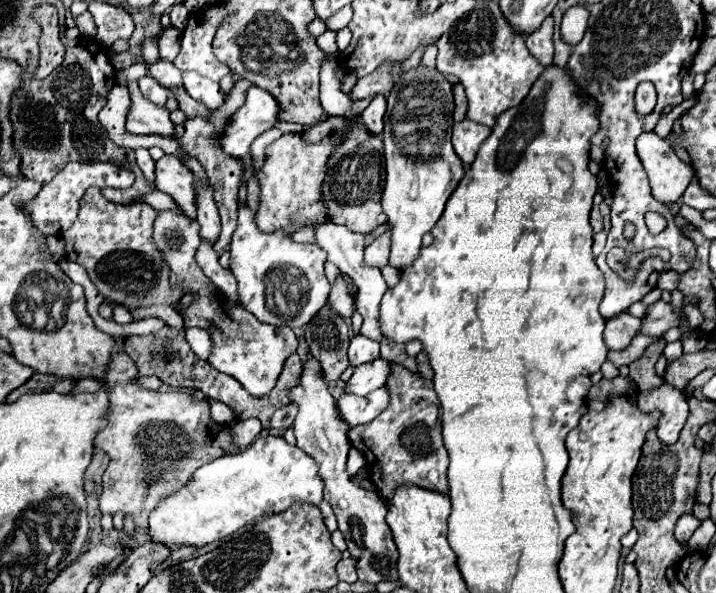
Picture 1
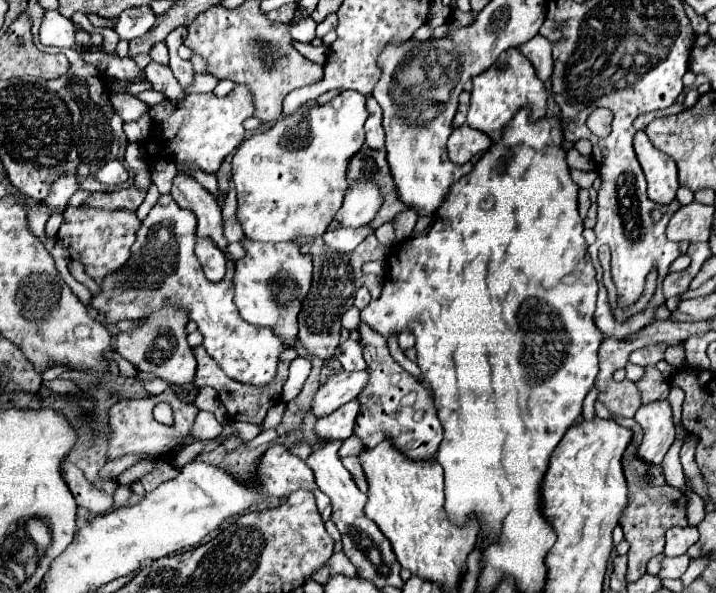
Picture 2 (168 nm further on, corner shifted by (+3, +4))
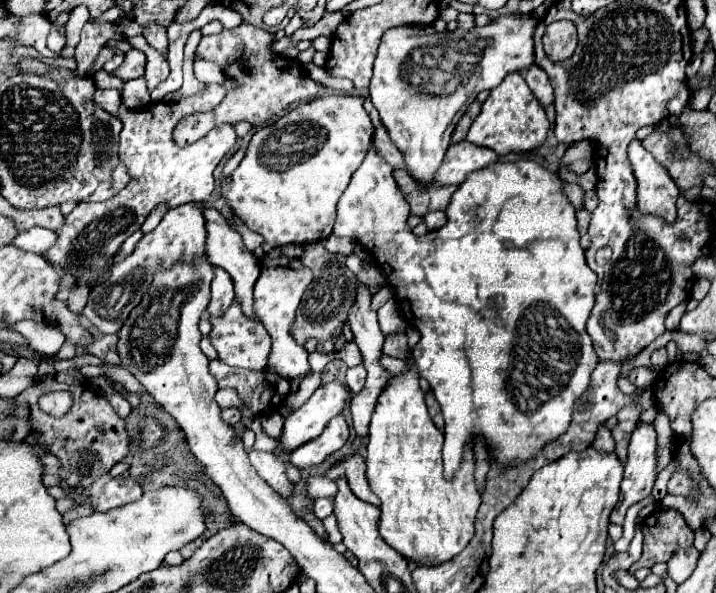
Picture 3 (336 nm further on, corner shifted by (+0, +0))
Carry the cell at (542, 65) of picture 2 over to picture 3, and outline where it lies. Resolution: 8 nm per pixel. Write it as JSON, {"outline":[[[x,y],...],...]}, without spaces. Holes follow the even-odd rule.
{"outline":[[[536,63],[530,65],[528,71],[524,71],[524,79],[526,79],[528,87],[532,89],[532,93],[538,97],[538,101],[544,107],[554,101],[554,91],[552,91],[552,85],[550,85],[550,79]]]}

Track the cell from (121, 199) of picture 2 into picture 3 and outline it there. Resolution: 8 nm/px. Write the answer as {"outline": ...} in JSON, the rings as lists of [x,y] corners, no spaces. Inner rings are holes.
{"outline":[[[210,84],[202,95],[186,97],[176,103],[148,103],[142,111],[132,111],[122,107],[118,119],[124,123],[120,133],[120,159],[126,163],[132,181],[120,191],[120,195],[102,203],[78,203],[60,231],[56,231],[58,241],[46,251],[46,259],[52,265],[60,265],[76,277],[78,285],[94,287],[102,281],[108,257],[112,257],[120,245],[142,227],[148,213],[158,203],[168,203],[168,207],[178,207],[184,203],[204,203],[214,191],[214,169],[222,157],[234,147],[238,135],[232,125],[218,125],[206,137],[198,139],[194,145],[176,145],[172,133],[184,115],[204,113],[214,109],[225,97],[227,90],[218,84]]]}

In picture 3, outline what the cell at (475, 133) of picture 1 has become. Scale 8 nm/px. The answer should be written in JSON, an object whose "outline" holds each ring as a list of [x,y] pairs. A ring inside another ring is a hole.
{"outline":[[[470,141],[452,143],[436,173],[440,185],[460,185],[472,171],[478,171],[490,163],[496,163],[498,155],[492,149],[472,145]]]}

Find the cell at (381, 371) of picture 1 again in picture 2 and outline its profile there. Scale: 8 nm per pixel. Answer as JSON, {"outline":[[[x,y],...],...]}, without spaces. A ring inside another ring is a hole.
{"outline":[[[337,371],[337,373],[331,373],[327,377],[327,381],[321,383],[319,389],[315,391],[313,401],[311,401],[311,413],[317,419],[327,417],[329,413],[339,409],[341,405],[355,399],[357,393],[361,391],[361,385],[365,385],[365,381],[367,381],[365,371],[355,371],[355,373]]]}

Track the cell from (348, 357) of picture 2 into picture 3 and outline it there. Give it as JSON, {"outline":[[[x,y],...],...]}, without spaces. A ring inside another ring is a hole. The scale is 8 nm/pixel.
{"outline":[[[356,365],[356,367],[350,367],[346,371],[346,385],[350,387],[352,393],[358,393],[364,387],[364,381],[366,381],[364,365]]]}

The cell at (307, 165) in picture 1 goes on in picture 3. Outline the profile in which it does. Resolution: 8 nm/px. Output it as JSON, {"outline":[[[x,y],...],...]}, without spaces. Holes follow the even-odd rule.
{"outline":[[[324,95],[324,97],[316,97],[314,101],[308,101],[308,103],[300,103],[296,109],[288,111],[284,117],[280,117],[276,123],[268,125],[268,127],[262,127],[258,129],[254,135],[252,135],[252,141],[246,149],[246,155],[242,159],[242,163],[238,165],[238,169],[232,173],[230,181],[222,179],[222,195],[226,197],[228,205],[232,207],[232,211],[246,223],[248,229],[252,229],[254,233],[260,233],[264,237],[264,241],[270,245],[270,247],[280,247],[280,245],[288,245],[288,243],[312,243],[312,241],[324,241],[326,237],[330,237],[332,233],[332,225],[334,225],[334,219],[336,219],[336,203],[338,199],[342,197],[344,189],[348,187],[350,183],[350,177],[352,173],[358,169],[358,165],[364,161],[370,145],[372,145],[372,135],[374,135],[374,127],[370,123],[370,117],[364,109],[364,97],[356,97],[356,95]],[[298,143],[304,143],[308,145],[304,151],[296,151],[296,153],[290,153],[290,155],[280,155],[278,149],[282,145],[298,145]]]}

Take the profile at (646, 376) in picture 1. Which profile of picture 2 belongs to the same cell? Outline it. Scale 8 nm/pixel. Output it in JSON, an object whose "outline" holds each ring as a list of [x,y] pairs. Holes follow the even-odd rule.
{"outline":[[[645,367],[643,379],[637,381],[637,387],[643,395],[643,403],[655,403],[663,401],[669,395],[669,383],[667,379],[657,371],[657,367]]]}

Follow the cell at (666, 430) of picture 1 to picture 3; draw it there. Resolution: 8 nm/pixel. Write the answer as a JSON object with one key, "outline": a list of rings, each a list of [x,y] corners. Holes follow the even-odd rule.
{"outline":[[[638,423],[628,445],[628,463],[620,485],[620,501],[612,511],[612,523],[622,525],[630,505],[650,495],[658,477],[658,433],[652,423]]]}

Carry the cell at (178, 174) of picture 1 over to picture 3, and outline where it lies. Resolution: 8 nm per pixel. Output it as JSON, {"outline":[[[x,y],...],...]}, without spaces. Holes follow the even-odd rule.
{"outline":[[[204,207],[202,209],[204,213],[204,219],[206,219],[206,231],[208,231],[208,239],[206,239],[206,257],[212,265],[218,265],[222,269],[226,269],[234,281],[234,293],[236,293],[236,299],[242,303],[242,311],[244,315],[248,315],[250,319],[254,319],[254,309],[252,309],[252,287],[260,275],[260,265],[258,265],[258,259],[246,251],[244,243],[242,243],[242,237],[238,231],[234,231],[228,221],[222,217],[222,213],[218,209],[208,209]]]}

